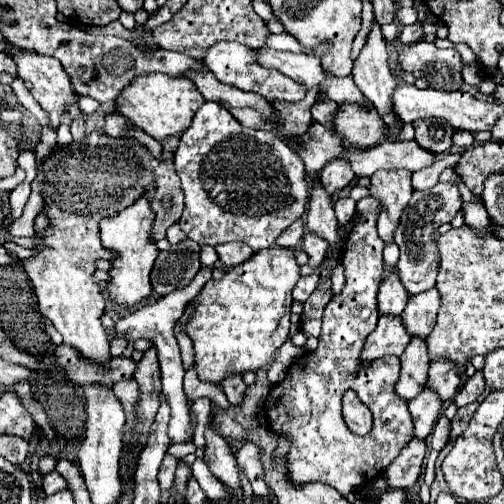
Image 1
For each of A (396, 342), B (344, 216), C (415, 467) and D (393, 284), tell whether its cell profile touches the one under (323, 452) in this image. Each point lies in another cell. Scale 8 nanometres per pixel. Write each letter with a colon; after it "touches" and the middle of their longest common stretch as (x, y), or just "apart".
A: touches (365, 340)
B: touches (354, 211)
C: touches (398, 455)
D: touches (376, 294)

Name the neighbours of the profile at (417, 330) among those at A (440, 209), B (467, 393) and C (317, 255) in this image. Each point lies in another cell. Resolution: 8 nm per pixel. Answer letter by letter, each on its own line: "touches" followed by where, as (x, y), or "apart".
A: touches (421, 292)
B: apart
C: apart

